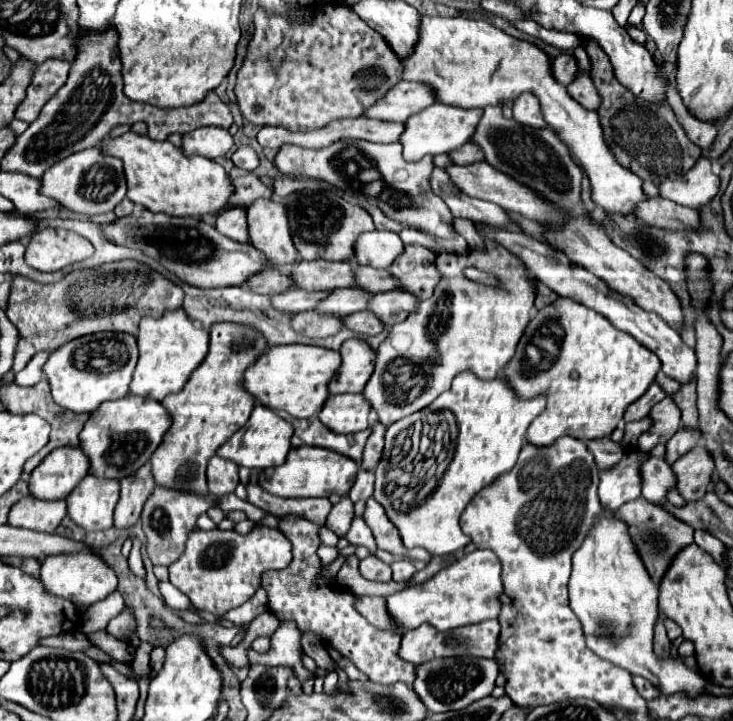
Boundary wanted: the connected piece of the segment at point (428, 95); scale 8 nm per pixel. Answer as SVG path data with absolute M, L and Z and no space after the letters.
M401 81L389 91L385 101L377 101L367 117L383 119L383 121L407 121L411 115L421 113L429 105L437 103L437 93L429 83L423 81Z

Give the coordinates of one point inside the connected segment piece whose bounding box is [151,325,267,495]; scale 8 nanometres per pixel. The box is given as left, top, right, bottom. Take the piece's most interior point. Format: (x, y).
(212, 406)

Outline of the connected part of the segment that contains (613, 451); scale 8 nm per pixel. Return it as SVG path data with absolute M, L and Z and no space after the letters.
M601 437L597 441L587 441L587 447L593 453L599 469L607 469L609 465L615 465L621 459L621 453L623 453L621 443L611 441L611 437Z

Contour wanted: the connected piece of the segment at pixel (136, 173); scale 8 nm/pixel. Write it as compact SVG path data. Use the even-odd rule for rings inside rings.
M129 131L117 139L107 139L101 143L101 149L123 159L129 187L127 197L145 209L153 209L153 213L169 213L175 217L215 215L225 209L229 197L235 195L231 177L219 163L199 155L185 157L183 151L169 141L153 141L147 135Z

